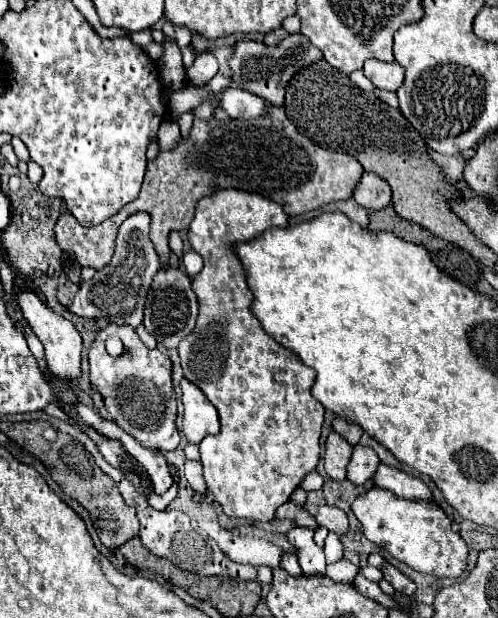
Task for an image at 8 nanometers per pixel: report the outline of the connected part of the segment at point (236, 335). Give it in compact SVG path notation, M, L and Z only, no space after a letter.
M221 190L199 200L197 214L189 228L189 242L205 262L203 270L191 278L193 292L199 300L199 316L193 332L179 342L185 378L207 396L207 400L217 408L221 420L221 432L217 436L207 436L201 442L201 464L207 490L221 504L227 516L251 518L257 522L273 520L277 508L289 502L303 478L315 470L321 452L319 436L325 414L325 408L311 396L315 372L291 350L283 348L273 338L267 338L267 332L259 326L259 320L251 312L253 296L247 288L243 264L235 256L235 250L231 250L235 244L253 240L273 226L287 228L287 214L279 204L259 194Z

